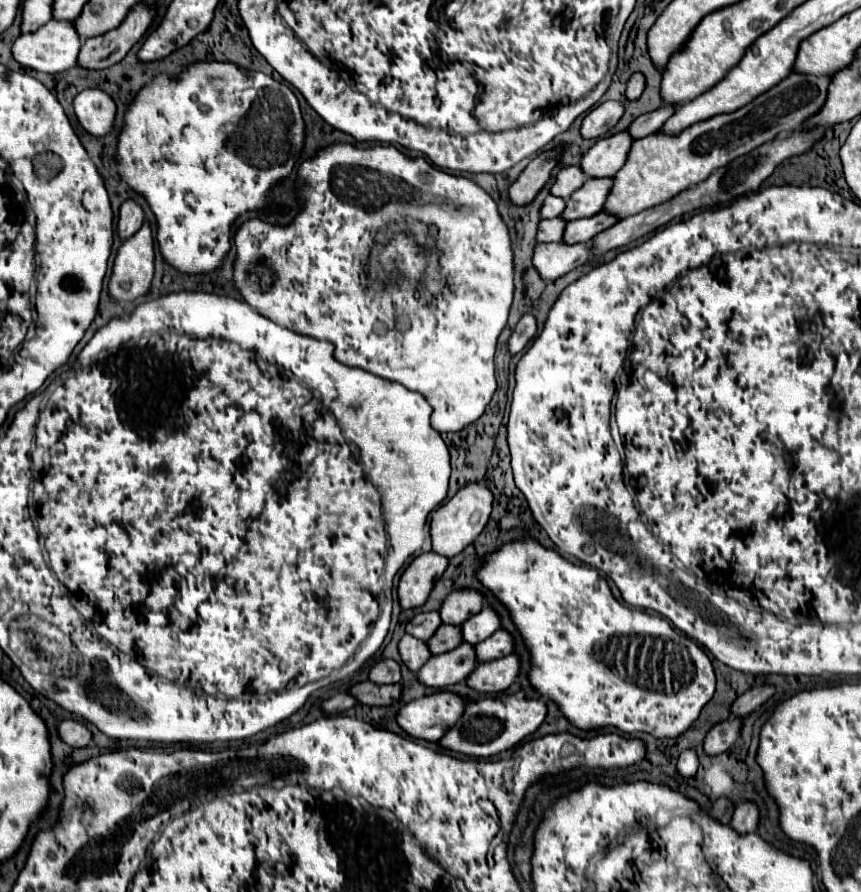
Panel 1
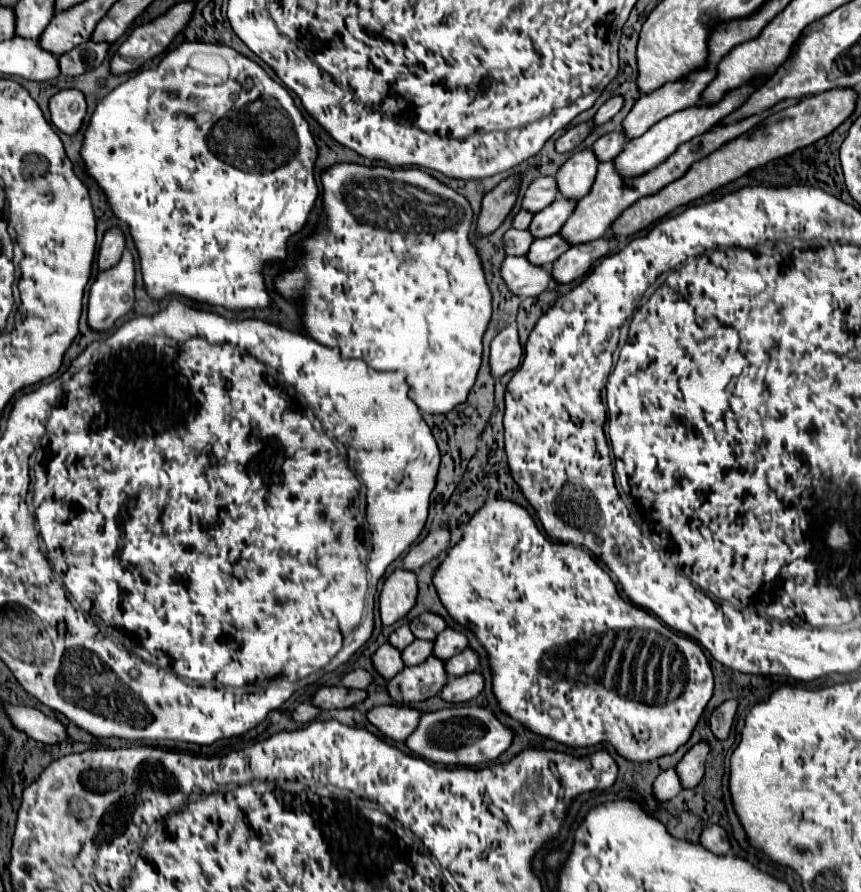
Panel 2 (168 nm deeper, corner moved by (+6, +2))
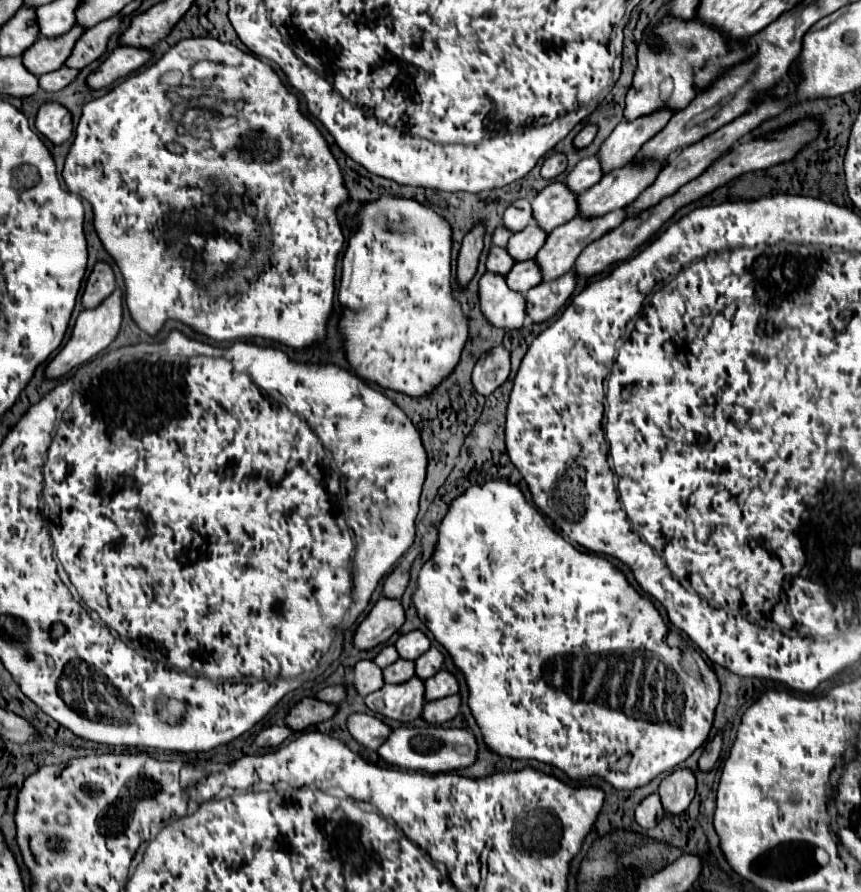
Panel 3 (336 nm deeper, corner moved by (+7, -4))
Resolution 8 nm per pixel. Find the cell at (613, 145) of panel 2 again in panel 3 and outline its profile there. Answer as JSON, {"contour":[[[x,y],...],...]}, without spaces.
{"contour":[[[591,156],[591,158],[583,158],[575,168],[573,172],[567,176],[567,186],[571,186],[577,194],[595,186],[603,176],[603,168],[601,168],[601,162],[597,156]]]}

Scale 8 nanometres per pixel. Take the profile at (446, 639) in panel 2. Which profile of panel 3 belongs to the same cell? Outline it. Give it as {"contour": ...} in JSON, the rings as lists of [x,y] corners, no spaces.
{"contour":[[[431,646],[423,656],[419,656],[419,658],[415,660],[417,676],[419,676],[419,678],[423,678],[423,680],[431,678],[433,674],[437,674],[437,672],[441,670],[443,660],[445,660],[443,652],[441,652],[437,646]]]}

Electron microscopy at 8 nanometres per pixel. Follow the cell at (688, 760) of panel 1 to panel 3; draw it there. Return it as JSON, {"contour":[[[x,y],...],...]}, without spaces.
{"contour":[[[651,794],[647,796],[635,810],[635,820],[641,828],[653,828],[661,818],[665,816],[665,810],[663,810],[663,804],[661,804],[661,798],[659,794]]]}

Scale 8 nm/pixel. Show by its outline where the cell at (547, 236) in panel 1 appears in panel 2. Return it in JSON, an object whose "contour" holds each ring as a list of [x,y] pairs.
{"contour":[[[510,228],[504,234],[504,252],[506,252],[506,256],[524,256],[532,242],[534,242],[534,238],[528,230]]]}

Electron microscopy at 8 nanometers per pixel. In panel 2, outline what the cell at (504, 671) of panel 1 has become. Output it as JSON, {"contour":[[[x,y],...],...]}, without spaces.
{"contour":[[[480,672],[464,674],[460,678],[450,678],[448,684],[440,690],[440,698],[448,704],[462,704],[478,696],[484,688],[484,678]]]}

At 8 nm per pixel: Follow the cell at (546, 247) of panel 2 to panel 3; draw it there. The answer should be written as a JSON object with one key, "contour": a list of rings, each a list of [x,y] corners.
{"contour":[[[533,258],[515,262],[511,272],[507,274],[507,286],[511,286],[511,290],[519,290],[523,294],[527,290],[531,290],[531,286],[537,286],[541,280],[543,280],[541,268],[537,266],[537,262]]]}

